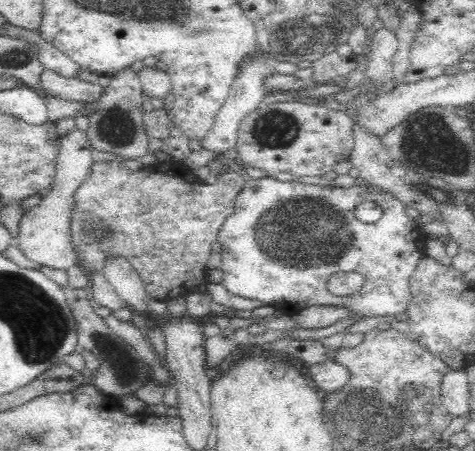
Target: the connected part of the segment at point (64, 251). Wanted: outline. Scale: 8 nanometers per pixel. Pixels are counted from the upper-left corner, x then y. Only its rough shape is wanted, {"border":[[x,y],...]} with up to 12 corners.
{"border":[[75,127],[61,138],[54,184],[23,215],[17,246],[41,266],[79,264],[75,192],[94,164]]}

